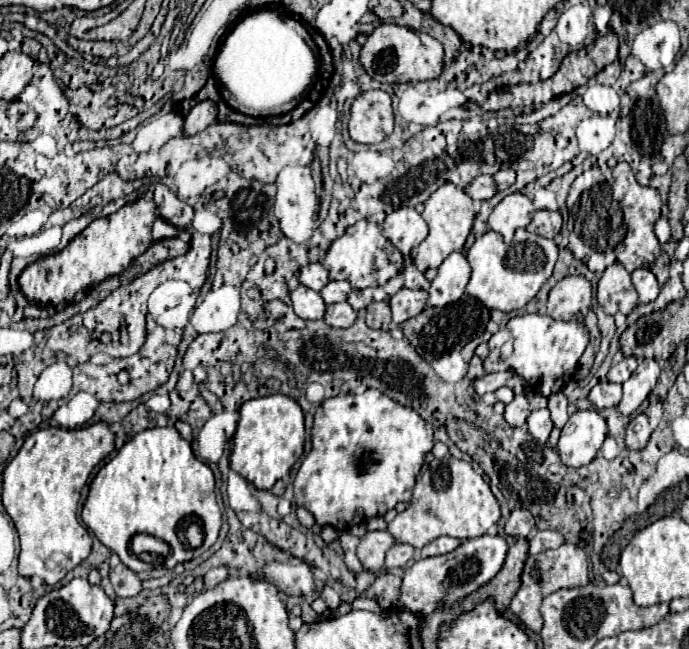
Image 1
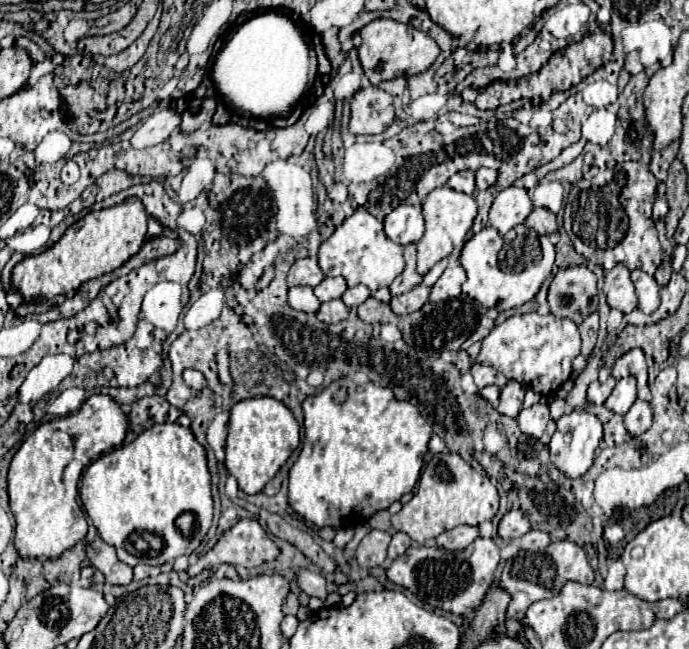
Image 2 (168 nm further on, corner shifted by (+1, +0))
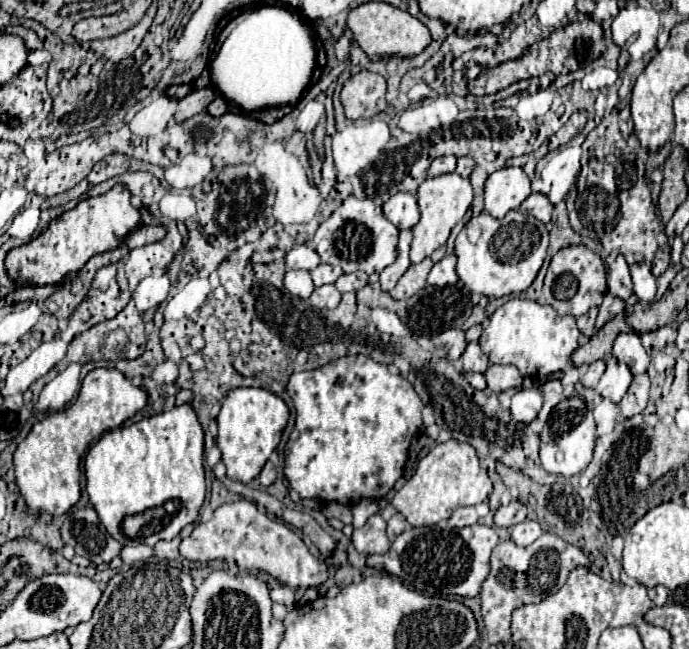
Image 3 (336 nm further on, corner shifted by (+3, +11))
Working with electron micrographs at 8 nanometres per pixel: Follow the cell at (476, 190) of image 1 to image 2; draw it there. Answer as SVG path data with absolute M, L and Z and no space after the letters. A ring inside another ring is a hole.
M471 170L457 172L455 176L451 176L451 180L447 182L447 186L453 188L453 190L457 190L457 192L473 196L475 194L475 172L471 172Z

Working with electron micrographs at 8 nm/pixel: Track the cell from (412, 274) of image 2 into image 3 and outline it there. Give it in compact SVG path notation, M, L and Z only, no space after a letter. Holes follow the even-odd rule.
M401 231L399 241L397 241L397 259L379 273L379 283L381 283L383 291L391 291L397 285L397 281L401 279L401 275L405 273L405 269L411 265L411 261L409 261L411 239L413 239L411 231Z

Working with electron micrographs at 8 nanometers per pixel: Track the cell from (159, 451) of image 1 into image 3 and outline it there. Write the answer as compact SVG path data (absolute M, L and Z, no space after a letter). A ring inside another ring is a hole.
M191 403L173 407L171 411L141 419L129 427L119 427L113 431L107 431L85 455L85 477L86 491L89 496L91 505L95 507L101 523L105 525L105 529L109 531L109 535L113 539L117 539L119 543L129 543L131 539L127 539L123 535L121 523L127 515L135 515L135 513L143 513L147 509L153 507L163 507L167 501L179 501L179 509L175 511L175 515L171 515L169 523L159 531L159 539L173 539L179 535L179 531L197 519L199 515L199 507L205 501L205 471L203 471L203 429L197 421L197 415L191 407Z

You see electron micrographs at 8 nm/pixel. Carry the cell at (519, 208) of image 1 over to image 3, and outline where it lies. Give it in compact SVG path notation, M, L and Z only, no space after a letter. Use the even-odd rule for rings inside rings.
M521 167L497 169L485 181L485 209L495 219L501 219L507 211L519 209L529 193L531 183Z

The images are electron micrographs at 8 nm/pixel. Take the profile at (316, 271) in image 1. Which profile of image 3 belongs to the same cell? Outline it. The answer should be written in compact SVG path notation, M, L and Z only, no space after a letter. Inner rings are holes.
M295 245L287 253L285 263L287 263L287 269L307 269L307 271L311 271L321 263L321 259L311 245Z

